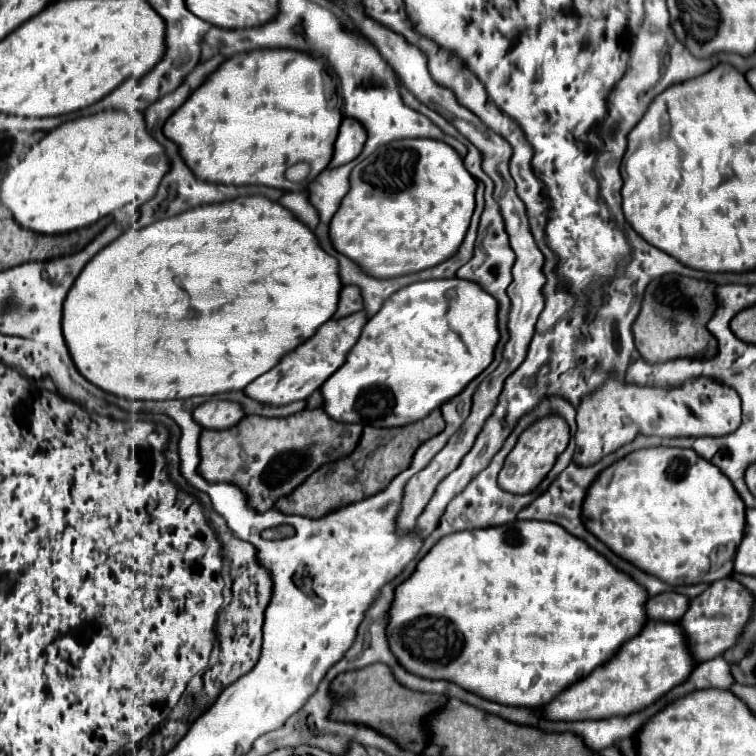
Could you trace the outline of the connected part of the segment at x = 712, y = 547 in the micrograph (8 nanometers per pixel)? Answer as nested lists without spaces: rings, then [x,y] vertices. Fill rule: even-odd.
[[[648,447],[632,451],[606,467],[588,491],[582,509],[584,527],[610,551],[648,575],[658,575],[658,579],[670,585],[714,583],[732,575],[734,553],[744,535],[746,505],[734,491],[730,479],[692,449]]]

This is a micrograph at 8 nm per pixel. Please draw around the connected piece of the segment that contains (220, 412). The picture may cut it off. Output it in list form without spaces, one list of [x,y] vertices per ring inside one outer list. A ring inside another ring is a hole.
[[[210,399],[194,409],[194,419],[204,429],[230,429],[244,417],[242,405],[234,401]]]

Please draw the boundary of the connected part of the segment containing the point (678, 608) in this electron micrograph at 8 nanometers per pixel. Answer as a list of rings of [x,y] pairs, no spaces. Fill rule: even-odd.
[[[662,593],[662,595],[654,595],[648,597],[646,601],[646,617],[650,621],[654,619],[666,619],[666,621],[678,621],[686,609],[688,609],[690,599],[678,593]]]

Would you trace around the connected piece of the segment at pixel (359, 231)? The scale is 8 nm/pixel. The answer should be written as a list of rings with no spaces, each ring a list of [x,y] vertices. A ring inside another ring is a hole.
[[[400,139],[400,141],[392,141],[384,147],[380,147],[378,151],[374,151],[370,157],[366,157],[364,161],[360,161],[352,173],[350,173],[350,191],[348,195],[342,199],[340,209],[336,211],[336,215],[330,221],[330,237],[334,247],[344,253],[346,257],[350,257],[352,261],[356,261],[366,273],[370,273],[372,277],[400,277],[400,275],[408,275],[408,273],[416,273],[428,267],[434,267],[446,259],[450,259],[458,247],[464,241],[464,235],[468,231],[470,225],[470,217],[474,213],[474,193],[476,193],[476,181],[474,177],[466,171],[462,157],[458,155],[456,149],[452,149],[450,145],[446,145],[444,141],[436,141],[436,139]]]

